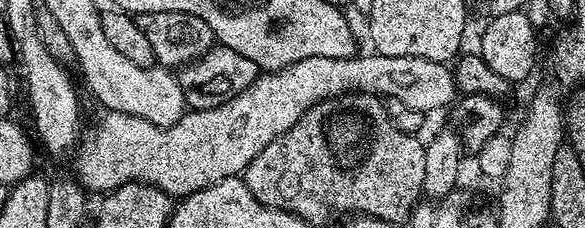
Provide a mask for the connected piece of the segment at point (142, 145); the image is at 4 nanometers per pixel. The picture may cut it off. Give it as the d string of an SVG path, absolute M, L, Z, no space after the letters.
M375 51L369 54L369 57L357 55L342 59L311 57L288 65L285 69L261 72L253 85L237 97L221 100L207 109L185 112L173 125L161 127L134 115L105 112L105 117L98 118L93 129L83 130L74 150L75 180L79 181L85 190L92 192L93 189L97 195L128 182L140 182L156 186L172 199L183 199L191 193L218 183L223 177L243 174L247 165L275 137L281 137L290 127L294 127L294 123L302 119L308 108L320 101L329 101L331 97L343 97L346 93L374 93L388 101L399 99L401 103L406 103L406 107L414 107L414 111L422 111L426 115L432 115L435 109L447 110L457 100L456 78L445 62L417 57L387 57Z

